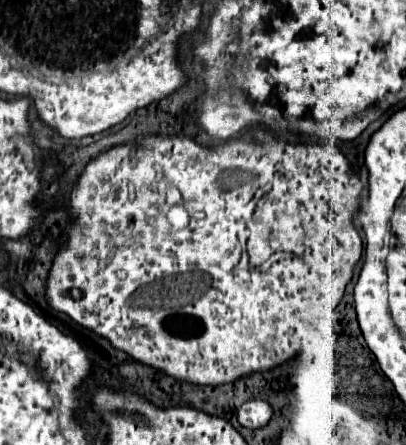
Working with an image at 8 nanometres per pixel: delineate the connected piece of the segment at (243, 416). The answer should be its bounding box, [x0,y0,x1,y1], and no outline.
[238,400,274,428]

